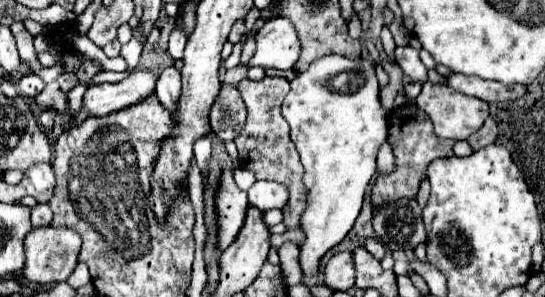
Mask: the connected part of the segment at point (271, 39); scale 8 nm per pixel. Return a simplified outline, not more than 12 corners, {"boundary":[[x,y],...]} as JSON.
{"boundary":[[271,18],[255,32],[245,68],[289,70],[299,38],[287,18]]}

